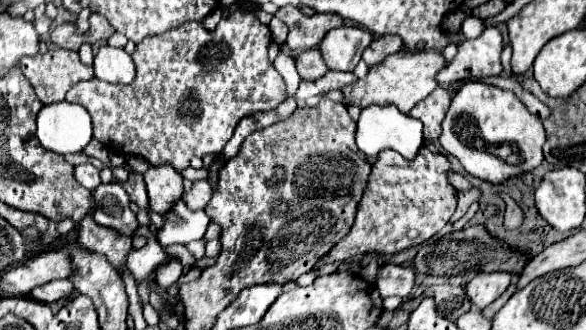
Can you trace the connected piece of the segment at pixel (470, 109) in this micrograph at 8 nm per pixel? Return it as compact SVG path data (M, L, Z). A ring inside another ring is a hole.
M480 81L464 83L462 89L452 97L452 105L446 113L446 119L442 121L442 135L440 145L448 155L454 155L462 167L480 179L502 183L510 177L516 177L520 173L530 173L542 163L542 145L546 141L542 121L528 113L528 109L512 95L510 91L502 91L494 85L486 85ZM460 117L470 117L470 123L478 125L478 133L470 133L470 145L460 139L456 133L456 123ZM508 143L512 147L510 161L496 157L496 147Z

